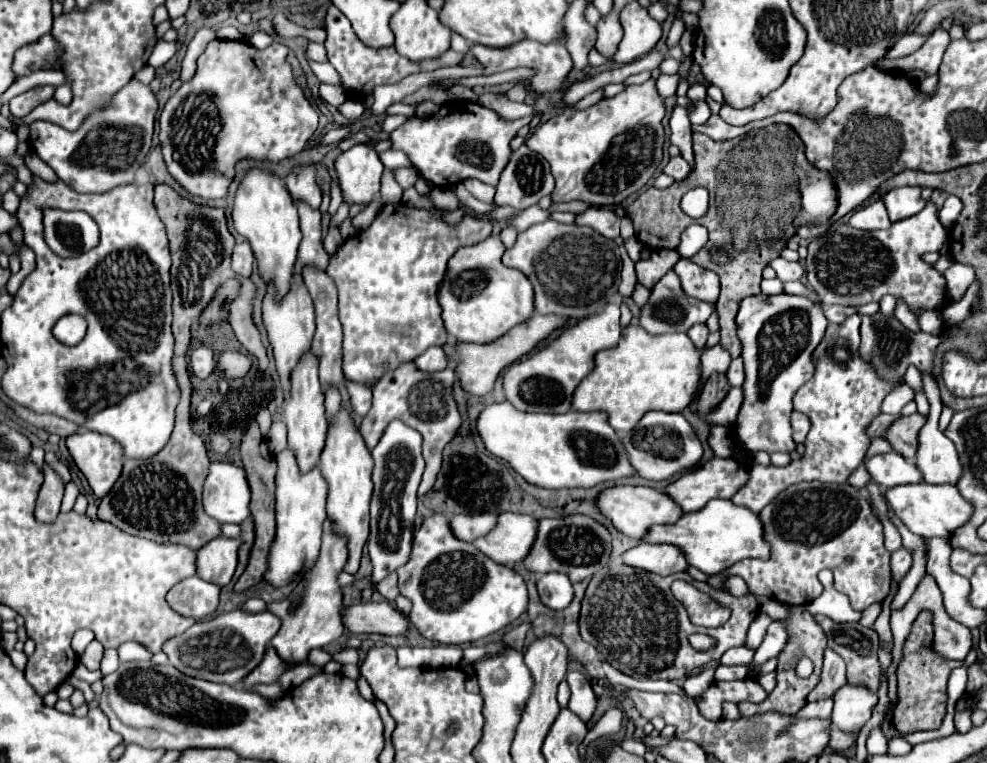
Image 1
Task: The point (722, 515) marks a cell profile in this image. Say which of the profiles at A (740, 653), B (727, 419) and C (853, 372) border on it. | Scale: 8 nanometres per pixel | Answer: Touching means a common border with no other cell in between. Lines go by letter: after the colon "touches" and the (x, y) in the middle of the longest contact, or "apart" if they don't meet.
A: apart
B: apart
C: touches (744, 505)

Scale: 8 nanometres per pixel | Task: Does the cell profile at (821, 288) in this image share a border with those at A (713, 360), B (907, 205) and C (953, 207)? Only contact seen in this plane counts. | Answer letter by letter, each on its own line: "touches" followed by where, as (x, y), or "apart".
A: apart
B: touches (911, 216)
C: touches (940, 220)

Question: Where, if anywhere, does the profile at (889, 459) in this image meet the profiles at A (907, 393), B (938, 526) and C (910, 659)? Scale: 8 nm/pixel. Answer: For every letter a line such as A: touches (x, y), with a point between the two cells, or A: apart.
A: apart
B: touches (903, 484)
C: apart

